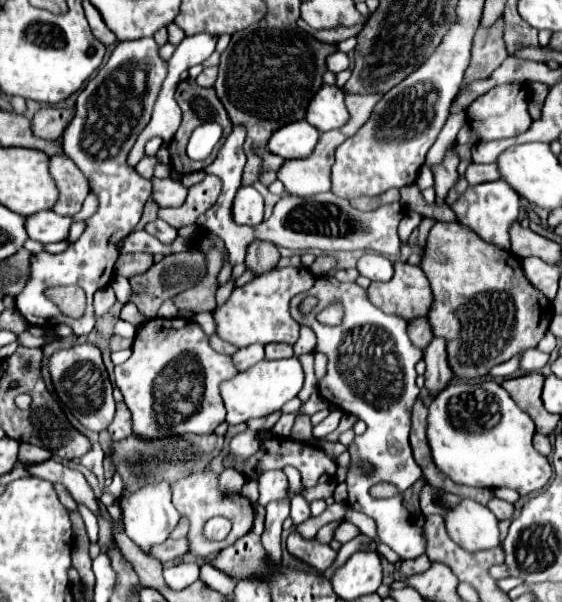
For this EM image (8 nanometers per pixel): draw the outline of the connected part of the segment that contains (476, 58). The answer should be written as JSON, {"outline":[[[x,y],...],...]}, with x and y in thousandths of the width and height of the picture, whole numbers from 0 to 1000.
{"outline":[[[886,33],[875,47],[851,47],[843,60],[843,76],[840,76],[840,100],[836,113],[829,116],[829,130],[822,146],[843,133],[843,130],[865,130],[872,126],[875,116],[883,116],[897,96],[904,93],[897,70],[893,70],[893,33]]]}

